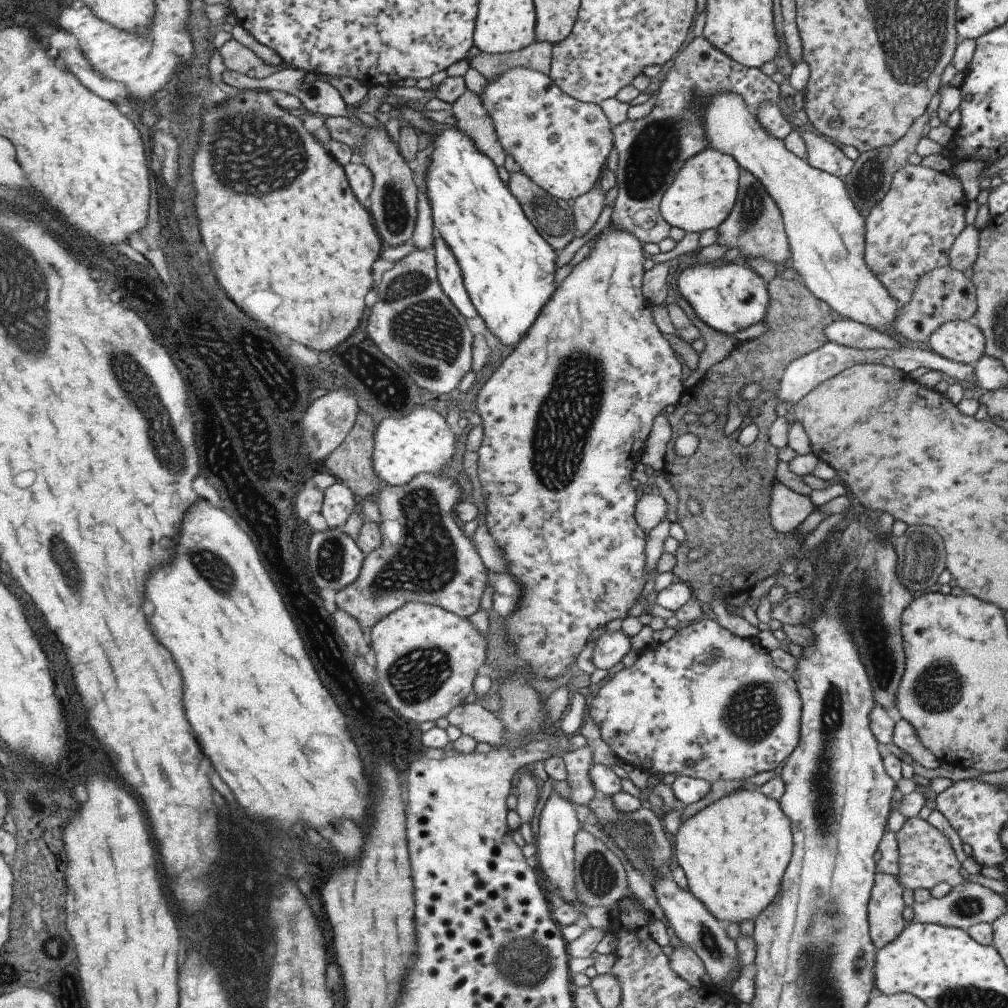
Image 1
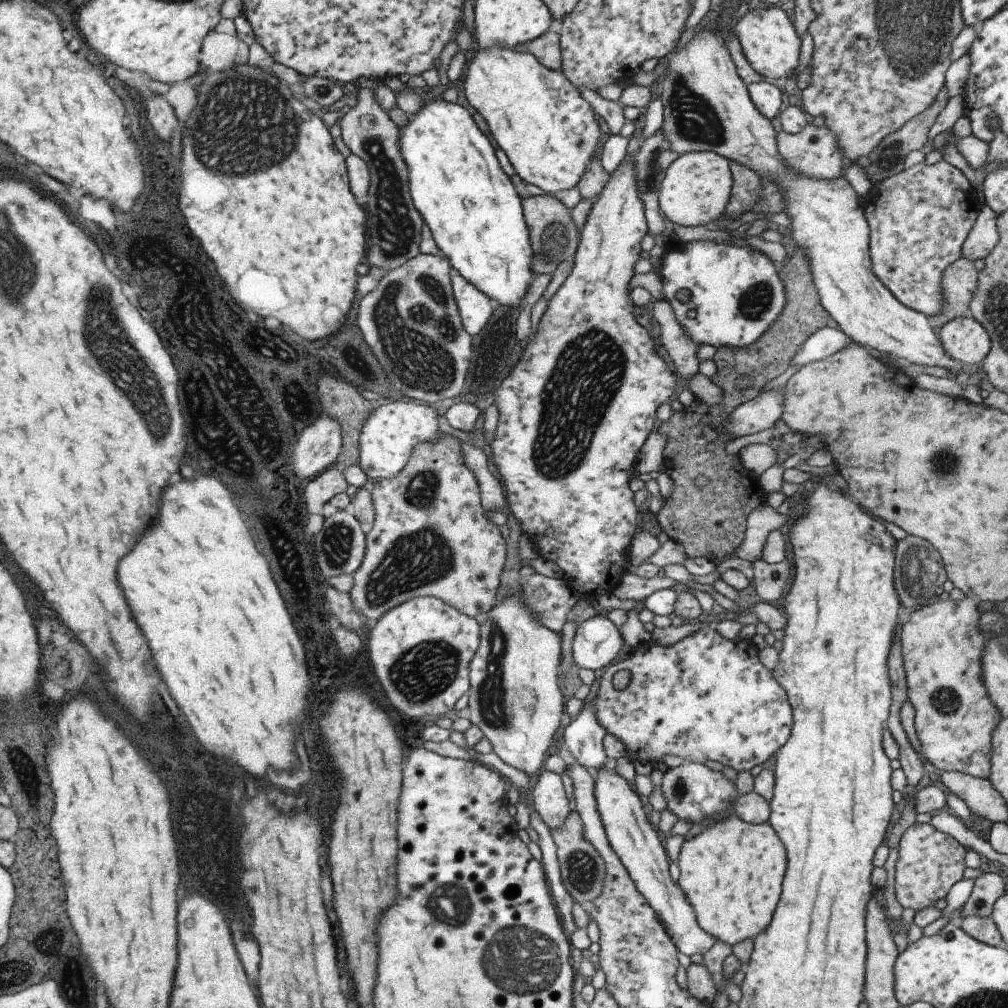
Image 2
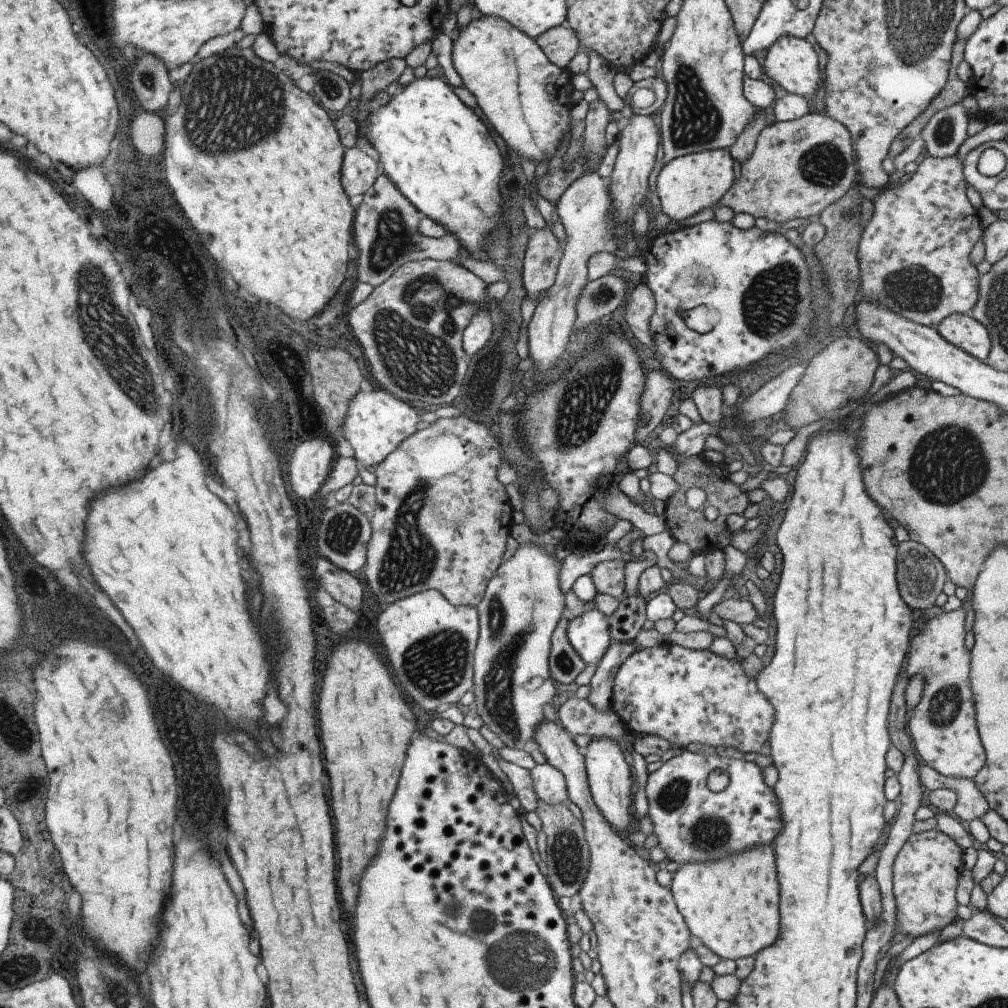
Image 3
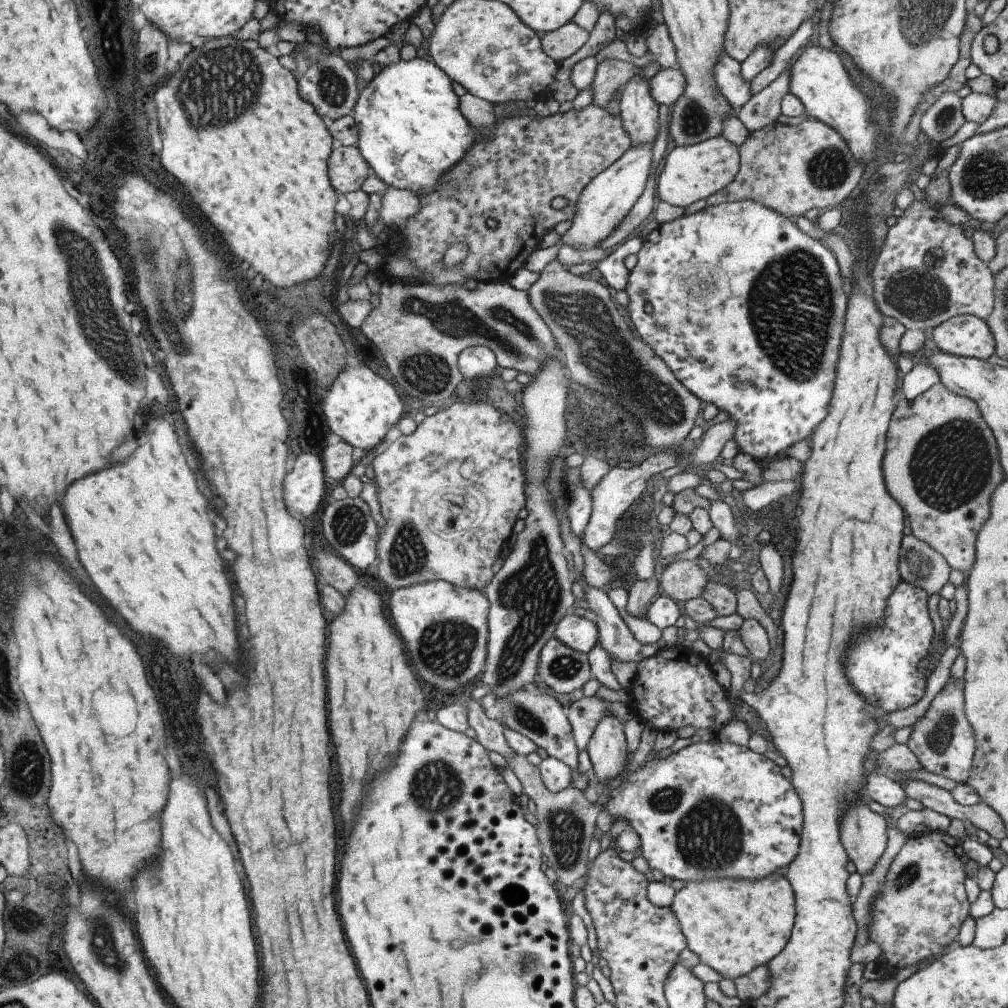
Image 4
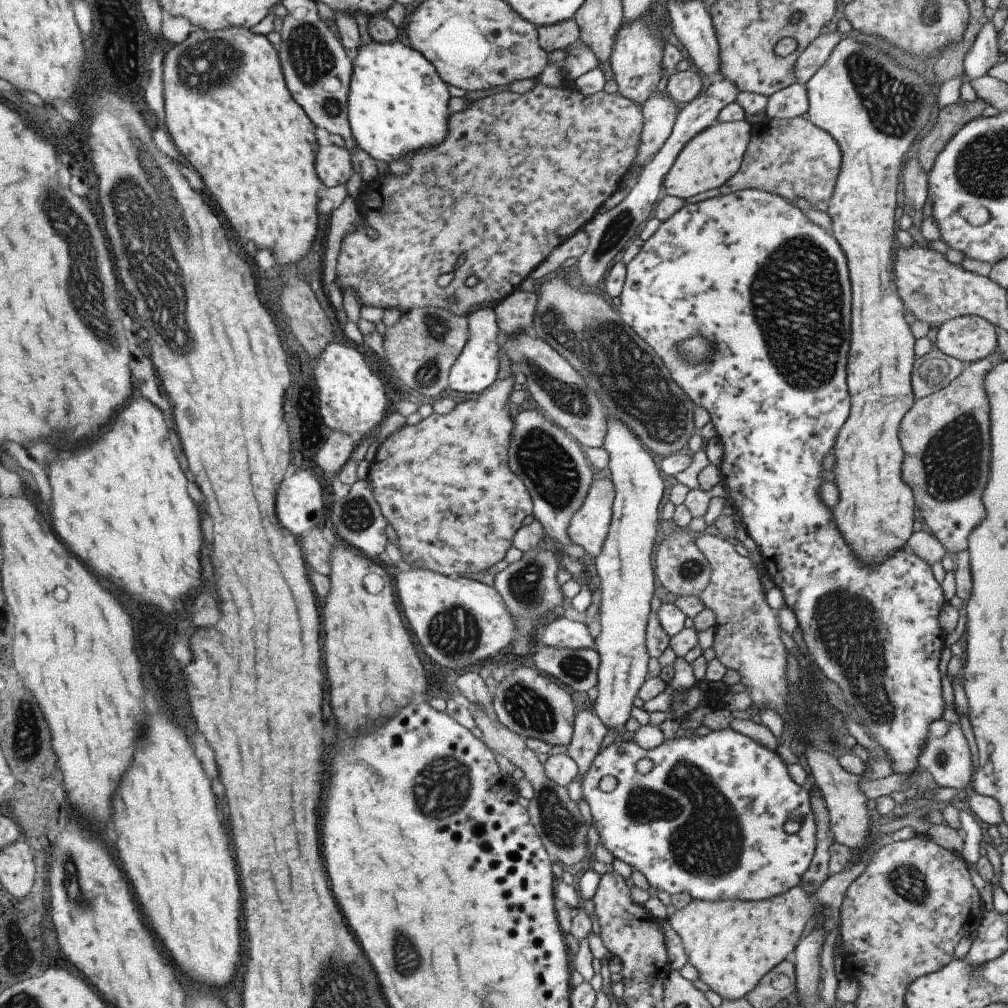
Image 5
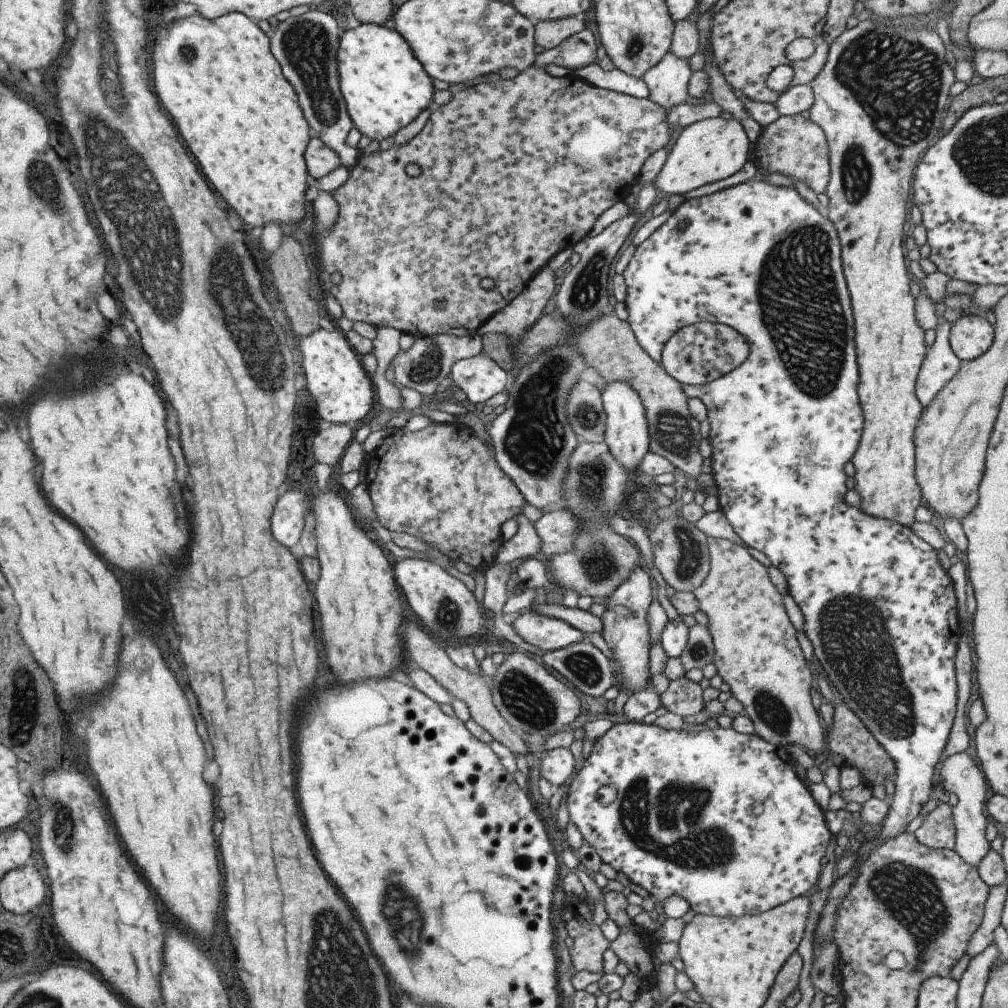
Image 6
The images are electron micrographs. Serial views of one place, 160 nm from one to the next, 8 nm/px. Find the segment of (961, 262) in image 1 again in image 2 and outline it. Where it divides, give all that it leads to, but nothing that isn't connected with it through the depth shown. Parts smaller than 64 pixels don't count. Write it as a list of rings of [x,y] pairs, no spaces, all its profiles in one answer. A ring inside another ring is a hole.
[[[980,205],[974,225],[961,244],[960,256],[971,262],[977,258],[984,259],[996,245],[997,239],[996,214],[987,205]]]

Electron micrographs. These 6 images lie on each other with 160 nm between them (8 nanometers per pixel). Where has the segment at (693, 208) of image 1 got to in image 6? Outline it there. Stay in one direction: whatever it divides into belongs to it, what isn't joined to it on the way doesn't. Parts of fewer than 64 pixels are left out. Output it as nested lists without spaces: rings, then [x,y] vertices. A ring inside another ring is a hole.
[[[722,116],[701,118],[689,126],[682,128],[679,136],[675,141],[669,145],[669,152],[667,152],[663,166],[657,174],[653,175],[653,188],[661,190],[669,195],[682,195],[695,188],[699,188],[705,184],[711,184],[729,178],[731,175],[739,171],[747,160],[747,150],[749,148],[749,140],[744,132],[743,126],[740,122],[733,119],[725,119]]]

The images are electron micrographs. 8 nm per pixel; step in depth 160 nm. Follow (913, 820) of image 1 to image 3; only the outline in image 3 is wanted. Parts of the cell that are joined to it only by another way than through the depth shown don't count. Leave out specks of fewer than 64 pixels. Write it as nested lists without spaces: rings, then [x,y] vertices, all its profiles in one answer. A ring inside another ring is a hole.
[[[939,830],[912,833],[907,838],[905,844],[895,856],[892,865],[892,896],[895,902],[896,933],[907,934],[913,940],[913,938],[929,934],[933,930],[941,932],[944,927],[958,918],[955,913],[955,907],[957,906],[955,890],[958,876],[962,870],[961,856],[962,848]]]

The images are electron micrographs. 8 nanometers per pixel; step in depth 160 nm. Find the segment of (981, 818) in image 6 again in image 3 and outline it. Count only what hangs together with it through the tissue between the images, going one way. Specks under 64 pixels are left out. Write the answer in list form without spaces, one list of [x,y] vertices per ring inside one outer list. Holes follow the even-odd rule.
[[[967,602],[952,612],[941,612],[933,618],[921,623],[918,629],[913,629],[910,636],[910,646],[907,650],[907,665],[905,672],[909,675],[923,673],[923,692],[919,702],[908,712],[906,718],[906,733],[910,738],[912,749],[917,752],[919,759],[933,768],[935,772],[947,778],[973,779],[983,767],[985,752],[981,748],[980,738],[975,728],[973,700],[969,690],[969,650],[963,646],[965,630],[963,629]]]

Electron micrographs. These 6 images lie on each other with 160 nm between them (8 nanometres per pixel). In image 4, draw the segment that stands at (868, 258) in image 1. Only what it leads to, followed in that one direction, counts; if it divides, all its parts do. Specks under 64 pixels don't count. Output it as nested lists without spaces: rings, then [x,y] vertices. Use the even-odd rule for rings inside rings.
[[[939,172],[928,178],[926,186],[919,187],[925,192],[923,200],[914,200],[905,208],[905,211],[897,214],[898,219],[893,226],[887,229],[883,238],[883,244],[878,248],[870,270],[872,297],[874,305],[883,317],[891,317],[899,321],[905,329],[917,329],[918,331],[936,327],[958,315],[972,315],[985,320],[993,312],[993,300],[995,300],[995,282],[989,268],[973,254],[973,244],[970,238],[966,238],[957,224],[949,224],[937,214],[939,204],[949,203],[949,173]],[[928,250],[941,250],[943,258],[935,266],[927,266],[923,262],[923,256]]]

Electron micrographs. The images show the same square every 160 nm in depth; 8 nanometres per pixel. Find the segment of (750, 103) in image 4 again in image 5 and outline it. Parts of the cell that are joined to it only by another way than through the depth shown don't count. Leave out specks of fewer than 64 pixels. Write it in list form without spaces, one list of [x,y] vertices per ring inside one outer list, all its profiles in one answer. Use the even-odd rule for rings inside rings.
[[[838,30],[819,34],[795,60],[795,83],[804,84],[823,64],[824,60],[831,54],[835,44],[839,42],[841,34]]]

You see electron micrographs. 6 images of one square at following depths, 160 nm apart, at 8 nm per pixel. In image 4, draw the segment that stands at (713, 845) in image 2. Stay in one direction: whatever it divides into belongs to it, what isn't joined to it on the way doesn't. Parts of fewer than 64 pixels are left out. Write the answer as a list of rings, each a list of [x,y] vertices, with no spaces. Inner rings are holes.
[[[767,874],[767,878],[761,880],[723,877],[689,881],[674,892],[670,907],[685,937],[686,947],[699,957],[701,963],[707,964],[721,974],[722,978],[729,980],[747,974],[755,966],[765,964],[775,954],[779,954],[789,938],[789,930],[795,918],[793,892],[789,888],[789,882],[779,874]]]

